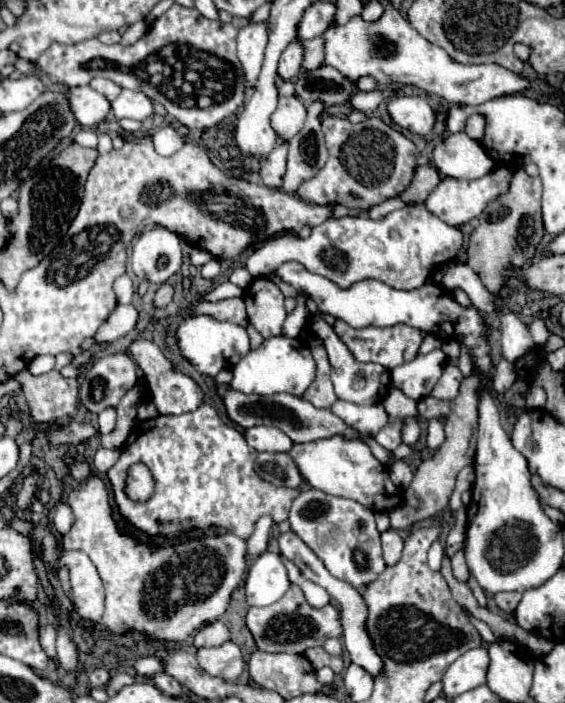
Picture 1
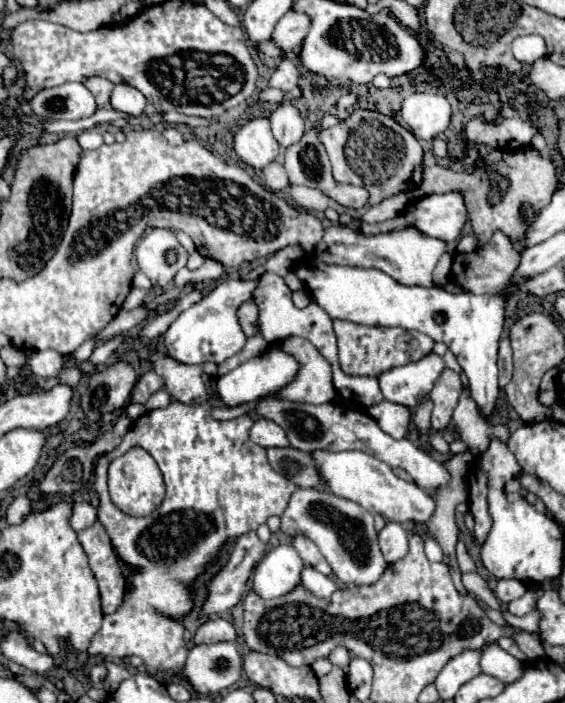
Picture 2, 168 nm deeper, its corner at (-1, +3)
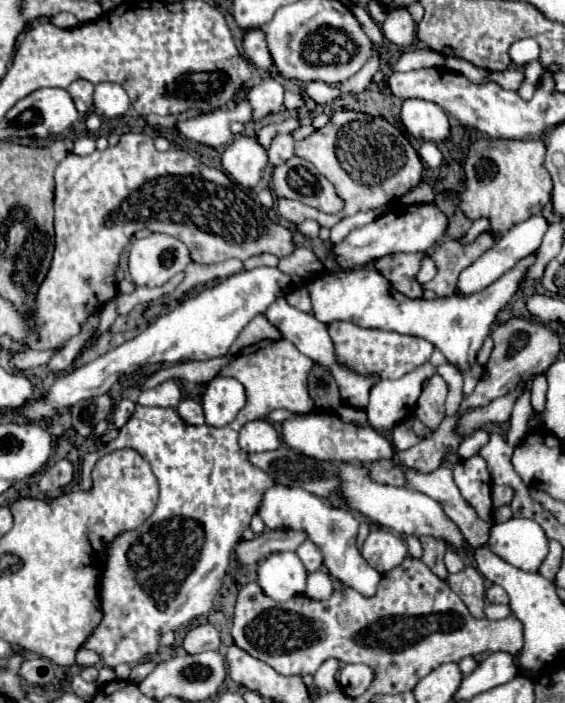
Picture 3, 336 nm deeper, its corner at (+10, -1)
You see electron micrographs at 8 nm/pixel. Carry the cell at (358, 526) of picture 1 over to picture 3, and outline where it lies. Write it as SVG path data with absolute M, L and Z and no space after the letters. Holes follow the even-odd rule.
M275 485L263 495L261 509L257 513L267 529L293 529L307 533L307 539L321 551L323 563L329 569L329 573L345 583L347 587L359 591L361 595L373 595L377 591L381 575L369 567L369 563L363 559L361 551L357 549L357 529L359 521L349 509L339 509L329 503L325 503L321 497L301 491L299 487L281 487Z

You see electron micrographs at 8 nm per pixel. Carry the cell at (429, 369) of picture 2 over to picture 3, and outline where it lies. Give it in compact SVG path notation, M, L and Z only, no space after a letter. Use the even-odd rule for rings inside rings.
M425 363L399 379L379 379L371 387L371 399L365 409L375 429L389 429L407 419L419 399L423 383L435 375L435 367Z

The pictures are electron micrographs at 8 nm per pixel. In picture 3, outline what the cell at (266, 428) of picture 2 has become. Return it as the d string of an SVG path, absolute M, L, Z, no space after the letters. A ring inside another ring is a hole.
M257 419L257 421L249 421L247 425L243 425L243 429L239 431L239 445L247 453L261 453L261 451L277 449L281 441L269 421Z

